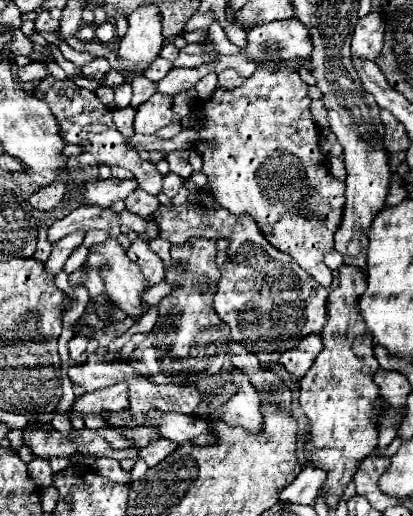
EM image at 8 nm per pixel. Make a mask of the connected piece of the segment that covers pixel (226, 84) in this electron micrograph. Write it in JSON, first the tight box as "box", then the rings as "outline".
{"box":[218,69,246,89],"outline":[[[226,69],[222,73],[218,73],[218,87],[220,89],[236,89],[238,85],[242,85],[246,79],[234,71],[234,69]]]}

